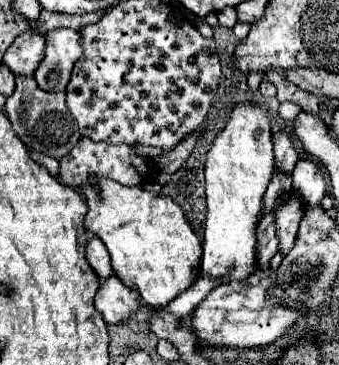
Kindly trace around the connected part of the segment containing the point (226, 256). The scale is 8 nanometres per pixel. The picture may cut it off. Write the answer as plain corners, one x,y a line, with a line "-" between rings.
238,103
230,113
226,125
214,137
206,153
206,221
204,221
204,255
202,277
166,305
174,317
186,317
190,311
218,285
226,281
244,281
256,267
256,227
262,209
262,197
270,183
274,169
272,131
268,113
252,103

